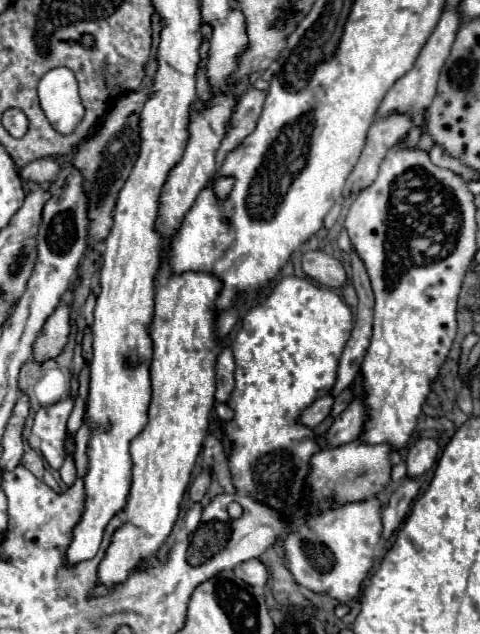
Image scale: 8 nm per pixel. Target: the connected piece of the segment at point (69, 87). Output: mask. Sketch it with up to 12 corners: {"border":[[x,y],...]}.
{"border":[[53,68],[39,100],[51,126],[71,134],[83,120],[75,74]]}

